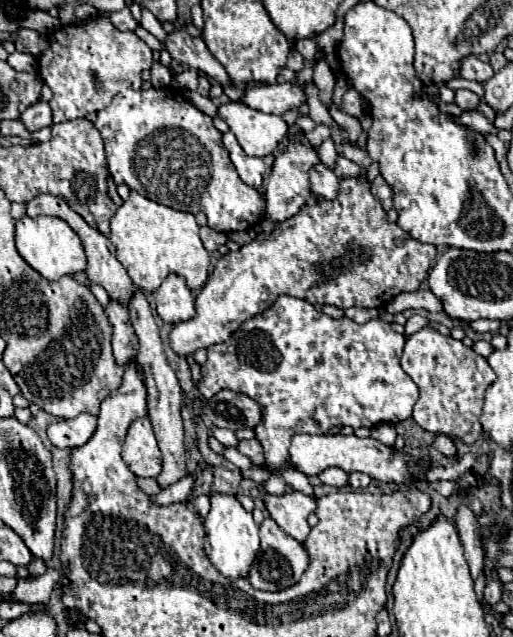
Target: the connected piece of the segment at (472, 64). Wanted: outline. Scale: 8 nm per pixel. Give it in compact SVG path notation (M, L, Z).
M467 56L461 60L461 76L467 80L475 80L475 82L487 82L489 78L493 78L493 68L481 60L477 60L475 56Z

